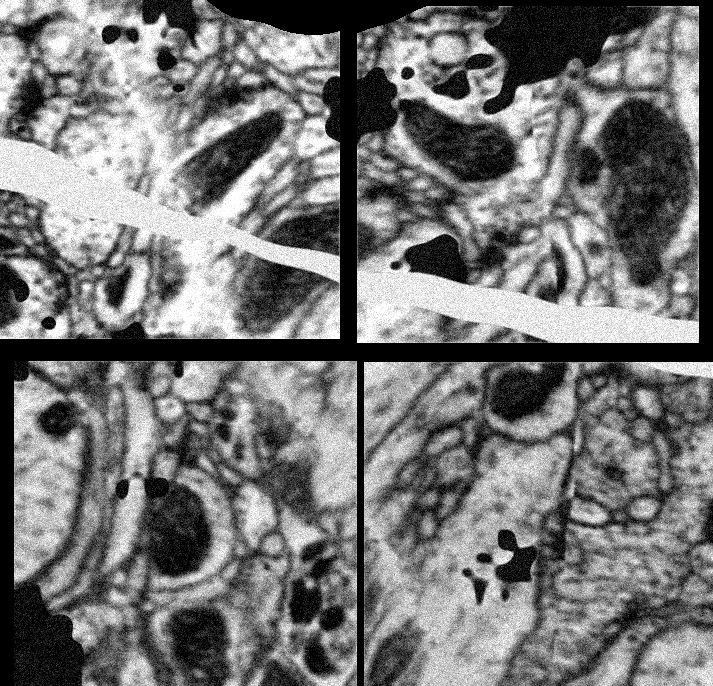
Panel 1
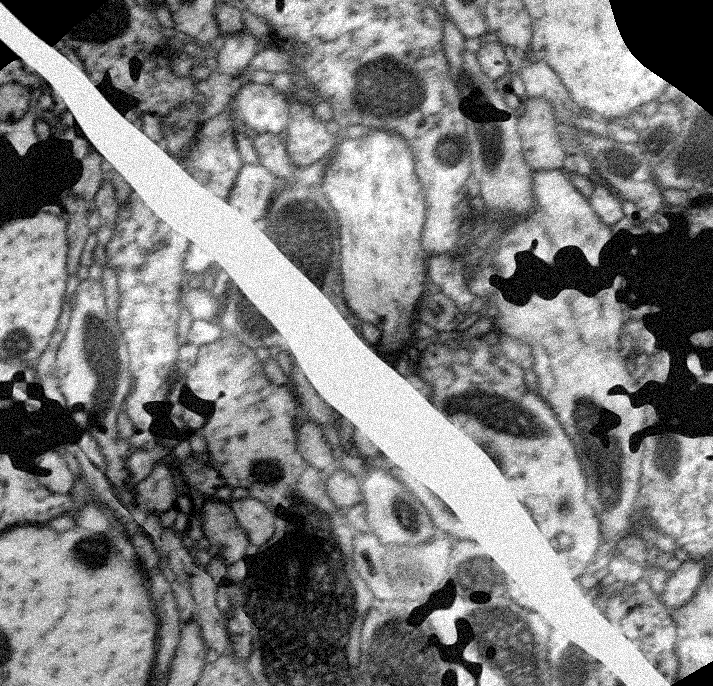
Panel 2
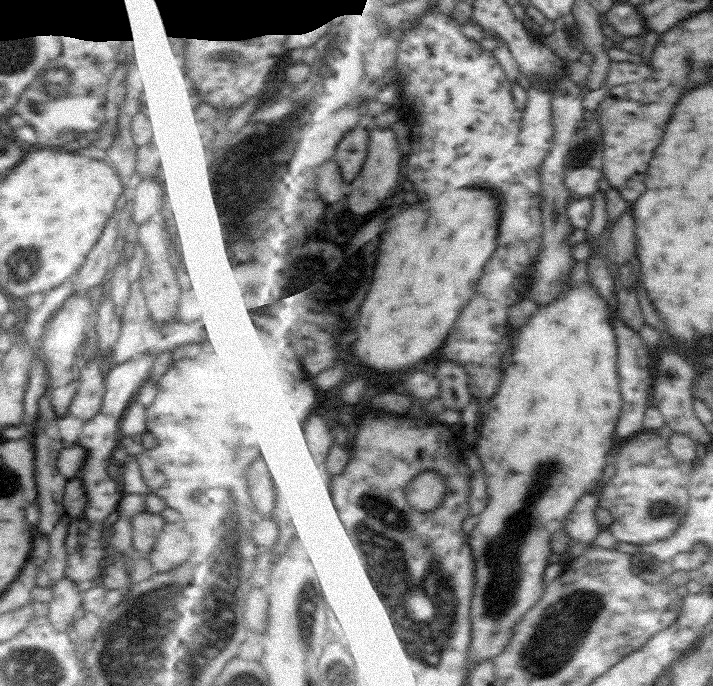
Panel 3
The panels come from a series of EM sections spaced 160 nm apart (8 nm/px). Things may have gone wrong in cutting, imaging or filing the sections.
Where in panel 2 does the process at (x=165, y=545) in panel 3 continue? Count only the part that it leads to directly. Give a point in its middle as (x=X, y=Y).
(x=256, y=518)

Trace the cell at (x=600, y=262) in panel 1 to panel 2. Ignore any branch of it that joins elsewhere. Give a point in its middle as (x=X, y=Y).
(x=538, y=125)

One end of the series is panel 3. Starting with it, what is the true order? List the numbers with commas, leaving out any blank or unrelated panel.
3, 2, 1

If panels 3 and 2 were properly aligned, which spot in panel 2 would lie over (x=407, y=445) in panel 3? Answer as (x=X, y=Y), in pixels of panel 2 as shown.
(x=448, y=352)

